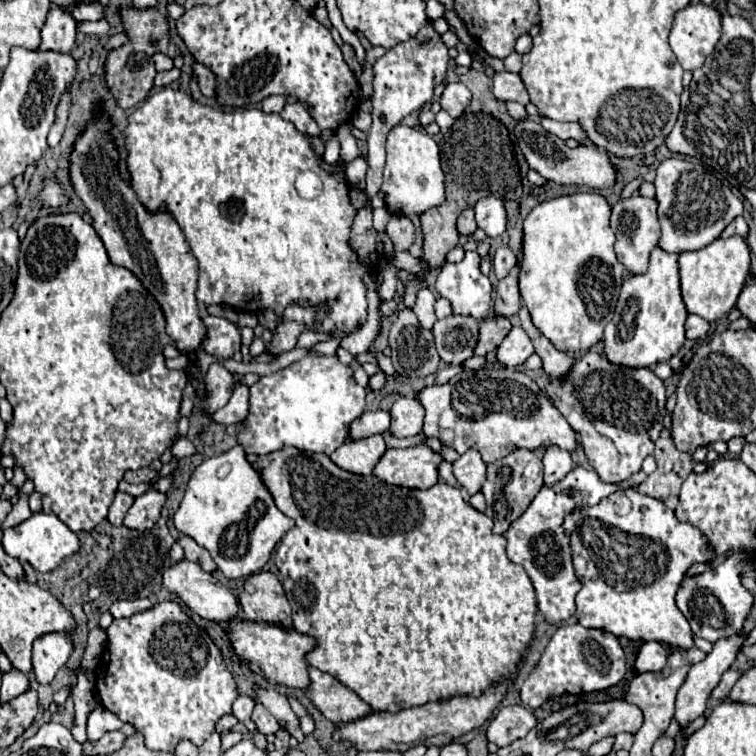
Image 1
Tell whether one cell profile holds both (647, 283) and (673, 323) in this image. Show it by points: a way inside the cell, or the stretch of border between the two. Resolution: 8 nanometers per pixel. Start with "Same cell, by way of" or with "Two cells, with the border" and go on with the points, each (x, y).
Same cell, by way of (649, 296), (670, 313)

